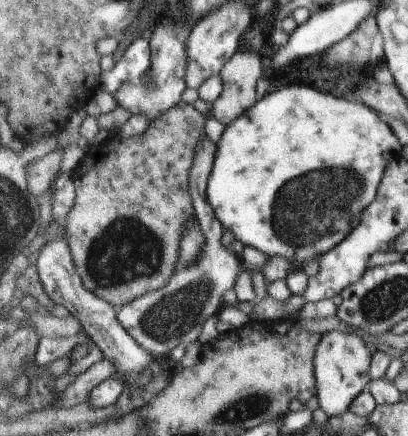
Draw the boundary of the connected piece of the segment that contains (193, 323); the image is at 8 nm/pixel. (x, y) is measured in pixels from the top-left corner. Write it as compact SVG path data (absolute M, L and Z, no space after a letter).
M210 138L203 141L197 149L197 158L193 162L189 178L190 192L197 212L196 218L201 231L205 234L205 241L197 261L191 265L184 265L175 272L164 288L146 293L118 311L118 320L127 333L155 358L168 356L172 348L176 348L179 344L186 345L199 341L205 330L205 324L216 318L224 306L222 301L224 294L236 286L242 274L244 262L230 247L224 246L222 242L224 225L218 218L207 193L216 150L217 144Z

